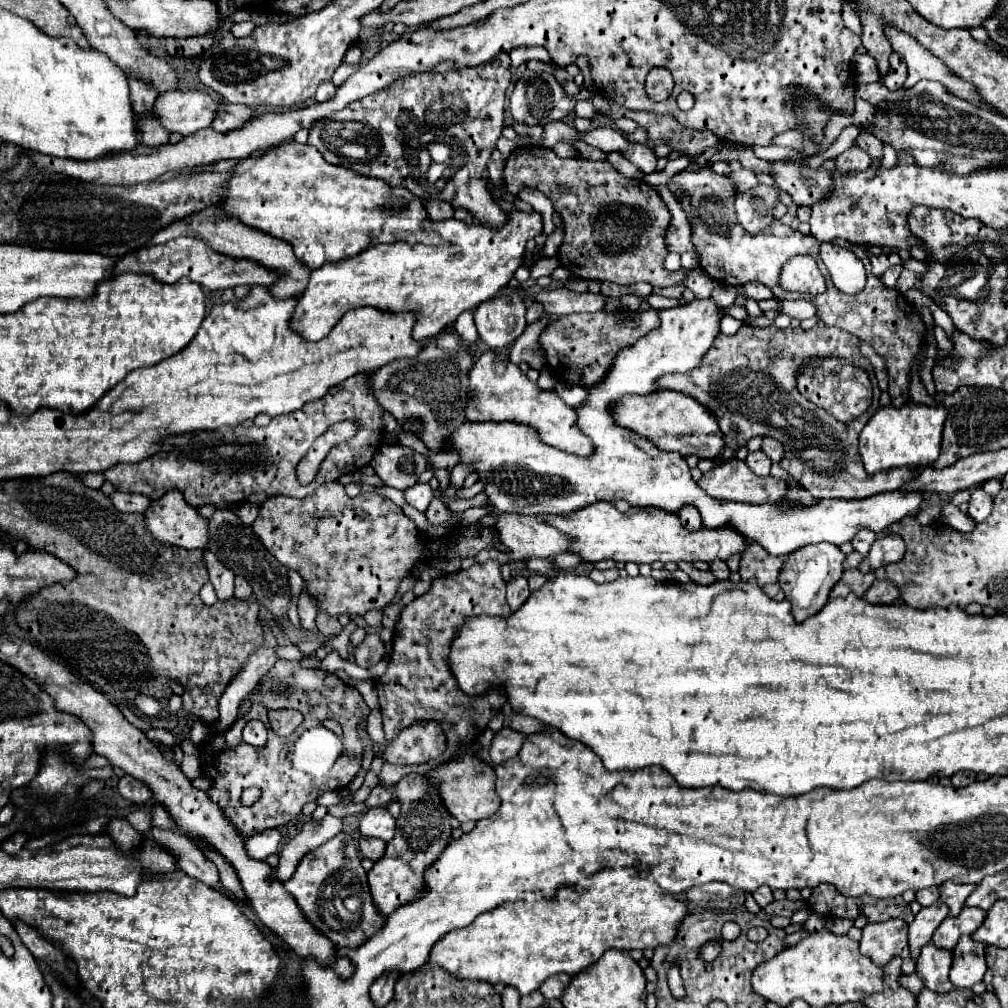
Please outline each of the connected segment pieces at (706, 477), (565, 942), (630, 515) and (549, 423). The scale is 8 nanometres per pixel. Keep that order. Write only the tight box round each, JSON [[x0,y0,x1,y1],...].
[[698,458,786,504],[428,868,688,996],[542,502,750,562],[466,350,594,456]]

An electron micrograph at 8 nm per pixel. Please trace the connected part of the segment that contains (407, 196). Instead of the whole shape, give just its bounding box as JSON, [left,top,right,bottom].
[222,140,442,270]

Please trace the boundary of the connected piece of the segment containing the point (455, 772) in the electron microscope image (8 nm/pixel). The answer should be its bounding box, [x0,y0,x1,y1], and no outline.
[430,756,500,822]

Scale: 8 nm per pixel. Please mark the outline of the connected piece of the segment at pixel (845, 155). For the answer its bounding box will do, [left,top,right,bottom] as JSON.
[836,146,872,172]

